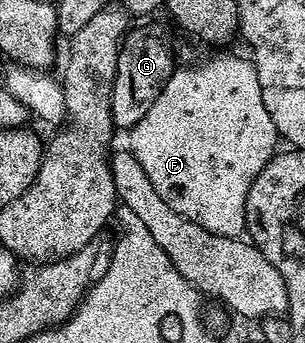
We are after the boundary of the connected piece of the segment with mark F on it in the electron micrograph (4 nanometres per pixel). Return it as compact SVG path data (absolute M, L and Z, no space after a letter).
M217 56L199 66L182 68L171 73L152 109L130 129L127 146L148 174L154 190L173 210L210 233L237 238L246 233L249 190L274 156L279 135L273 118L265 110L261 84L250 59Z

